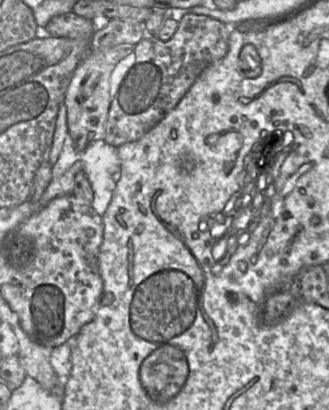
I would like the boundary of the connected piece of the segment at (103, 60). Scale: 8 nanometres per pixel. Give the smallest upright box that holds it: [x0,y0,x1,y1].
[63,45,134,152]

